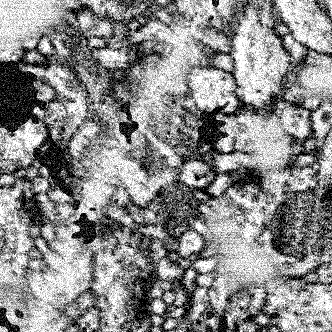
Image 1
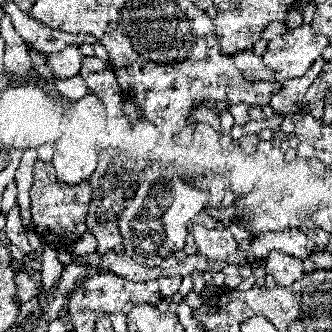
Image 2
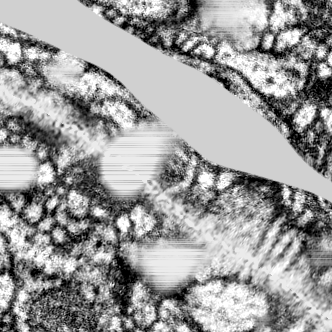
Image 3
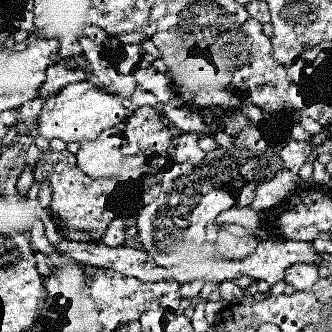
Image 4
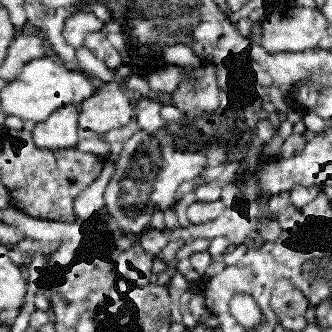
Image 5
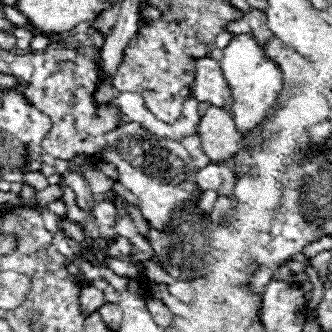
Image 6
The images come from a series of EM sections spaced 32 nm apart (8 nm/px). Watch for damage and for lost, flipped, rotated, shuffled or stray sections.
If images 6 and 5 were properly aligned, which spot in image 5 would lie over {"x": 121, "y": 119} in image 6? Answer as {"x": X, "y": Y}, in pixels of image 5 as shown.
{"x": 105, "y": 212}

